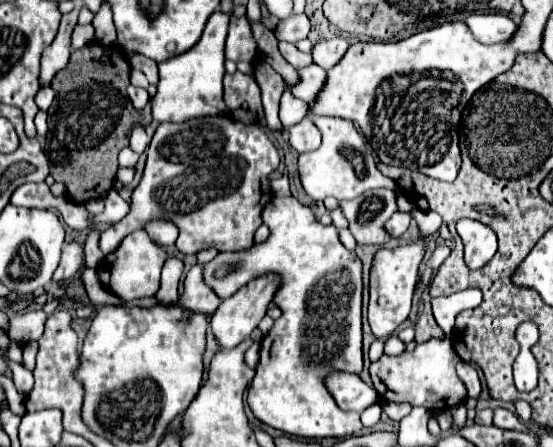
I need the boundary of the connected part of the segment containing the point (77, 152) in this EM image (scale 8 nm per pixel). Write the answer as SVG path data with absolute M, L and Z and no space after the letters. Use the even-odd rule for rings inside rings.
M85 46L71 54L69 64L59 70L51 82L57 96L49 108L45 154L49 158L51 176L65 184L69 200L77 204L107 196L117 174L117 154L129 144L129 134L141 120L141 114L133 108L125 92L127 60L117 46L113 48L111 60L111 64L103 66L101 56L95 60L91 46Z

